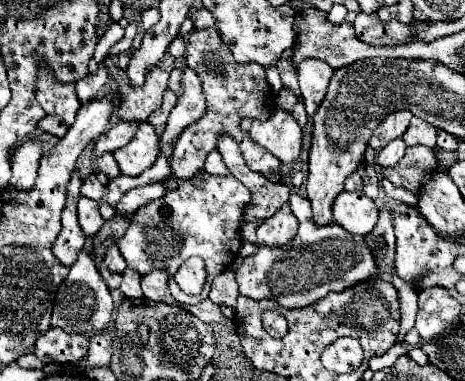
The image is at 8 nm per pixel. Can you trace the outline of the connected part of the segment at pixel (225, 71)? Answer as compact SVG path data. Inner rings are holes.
M215 28L191 32L187 40L185 60L187 66L193 68L201 78L203 92L207 98L207 110L197 122L193 122L181 132L171 160L171 172L177 178L193 178L203 168L207 154L217 148L217 140L221 134L229 134L239 144L243 158L253 172L261 172L265 176L279 172L281 160L271 152L267 152L265 148L257 146L253 140L249 140L249 136L245 136L239 130L239 120L245 116L267 120L273 114L273 90L265 80L265 68L261 68L259 64L245 64L245 66L235 64L229 46L223 42L221 34Z

